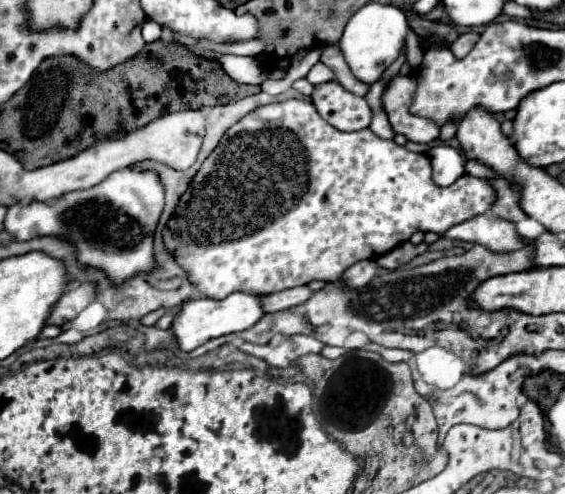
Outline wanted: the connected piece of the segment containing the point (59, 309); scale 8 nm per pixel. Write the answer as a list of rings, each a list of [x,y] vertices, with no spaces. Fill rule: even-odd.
[[[84,283],[74,291],[64,291],[56,305],[52,307],[46,325],[64,325],[70,319],[74,319],[86,305],[94,301],[94,287]]]

